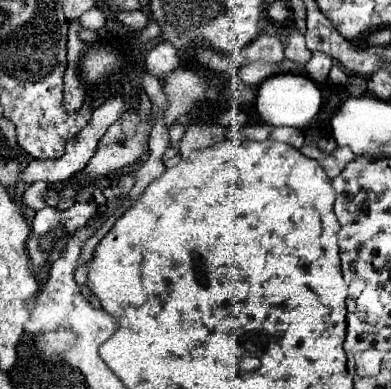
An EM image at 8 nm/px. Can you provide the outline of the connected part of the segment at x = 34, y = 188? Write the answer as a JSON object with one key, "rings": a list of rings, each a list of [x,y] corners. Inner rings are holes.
{"rings":[[[36,182],[36,184],[28,186],[24,192],[24,200],[22,200],[24,206],[28,206],[32,210],[42,210],[46,206],[46,202],[44,202],[46,190],[48,190],[48,186],[44,182]]]}

